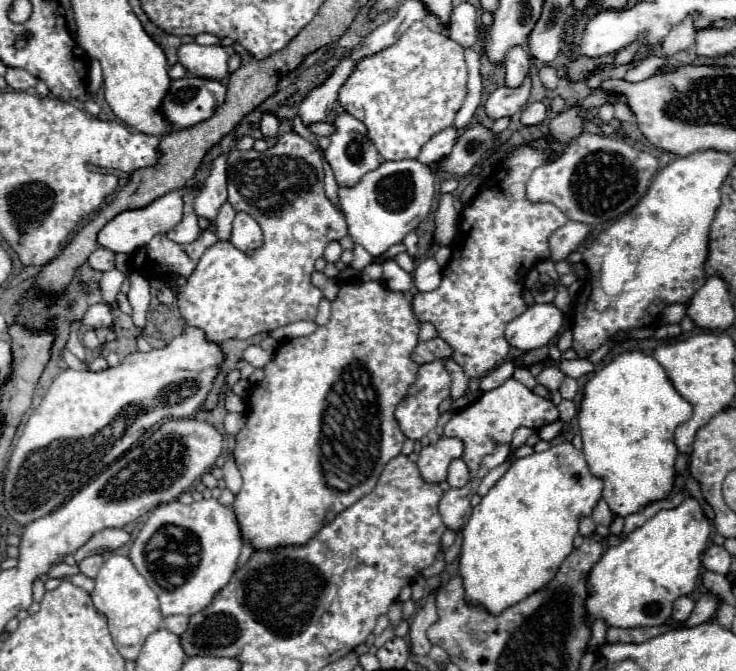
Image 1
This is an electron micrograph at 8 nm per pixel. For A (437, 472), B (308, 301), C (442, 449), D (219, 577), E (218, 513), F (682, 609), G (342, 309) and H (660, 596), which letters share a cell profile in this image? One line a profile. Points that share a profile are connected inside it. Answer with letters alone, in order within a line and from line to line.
A C
B
D E
F
G
H

